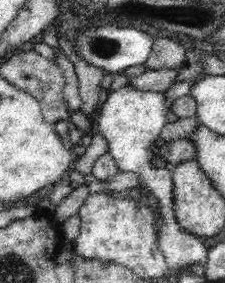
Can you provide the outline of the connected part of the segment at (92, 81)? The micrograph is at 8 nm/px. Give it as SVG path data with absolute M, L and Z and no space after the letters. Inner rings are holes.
M75 53L73 57L67 55L71 63L75 65L75 73L78 77L78 90L82 100L80 111L82 111L91 123L97 122L96 113L99 96L101 95L101 79L106 73L103 68L97 68L83 59L79 59Z

